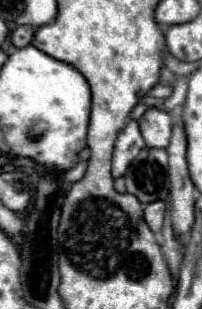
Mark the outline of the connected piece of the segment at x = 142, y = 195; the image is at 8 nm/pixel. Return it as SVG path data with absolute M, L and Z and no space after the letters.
M141 149L125 173L127 193L135 195L143 205L169 197L167 179L167 151L165 149Z

